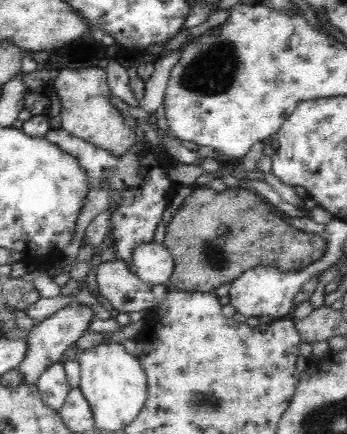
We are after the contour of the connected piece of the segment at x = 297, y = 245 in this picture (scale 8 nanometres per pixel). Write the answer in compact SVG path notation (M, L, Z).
M208 186L193 187L191 194L175 211L165 228L163 241L174 262L173 274L166 285L182 291L213 293L223 284L234 282L243 273L257 267L268 267L280 273L296 273L316 262L324 248L322 238L315 240L305 231L290 226L286 218L274 214L274 208L270 208L268 202L262 202L260 196L250 189L226 187L218 193Z

